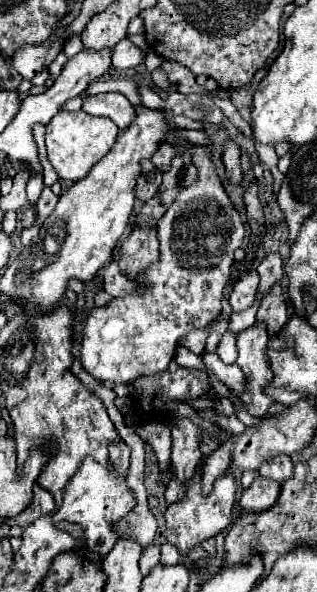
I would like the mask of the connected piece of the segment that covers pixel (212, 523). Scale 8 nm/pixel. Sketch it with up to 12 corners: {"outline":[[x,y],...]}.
{"outline":[[198,478],[168,506],[164,540],[182,554],[234,520],[236,478],[206,498]]}

